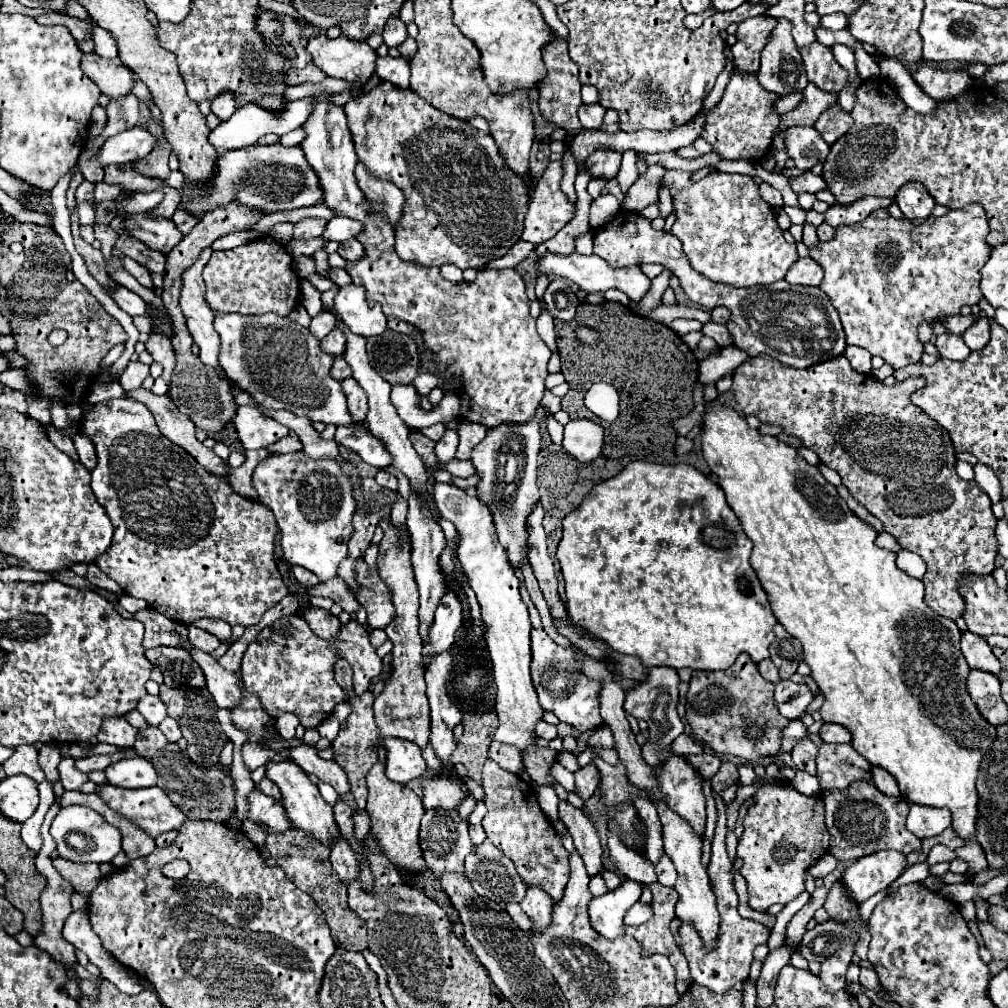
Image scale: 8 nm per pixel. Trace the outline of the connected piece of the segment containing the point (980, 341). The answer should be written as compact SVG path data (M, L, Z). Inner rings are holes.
M983 316L979 318L971 328L965 330L963 334L963 340L965 344L971 348L971 350L981 350L987 342L989 342L989 318Z

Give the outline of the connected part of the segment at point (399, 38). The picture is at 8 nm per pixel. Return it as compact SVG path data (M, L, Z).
M389 18L387 28L383 30L383 42L387 48L399 48L407 38L407 28L399 18Z

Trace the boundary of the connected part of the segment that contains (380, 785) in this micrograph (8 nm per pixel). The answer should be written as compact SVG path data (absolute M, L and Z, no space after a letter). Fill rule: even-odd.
M377 762L371 768L371 772L367 774L367 786L369 786L369 798L367 798L365 812L371 818L369 834L373 836L373 840L377 840L381 852L387 854L391 864L397 868L401 880L405 884L409 884L415 876L419 876L427 870L427 864L423 860L423 852L419 848L419 822L425 814L423 802L411 788L397 784L397 782L391 782L385 776L383 762Z

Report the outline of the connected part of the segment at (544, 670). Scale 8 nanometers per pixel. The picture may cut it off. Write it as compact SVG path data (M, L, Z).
M531 628L531 652L531 678L539 696L539 704L545 708L545 712L553 712L561 722L577 728L577 732L599 728L603 724L599 714L599 680L587 680L587 676L581 676L575 664L575 652L553 642L543 628Z

